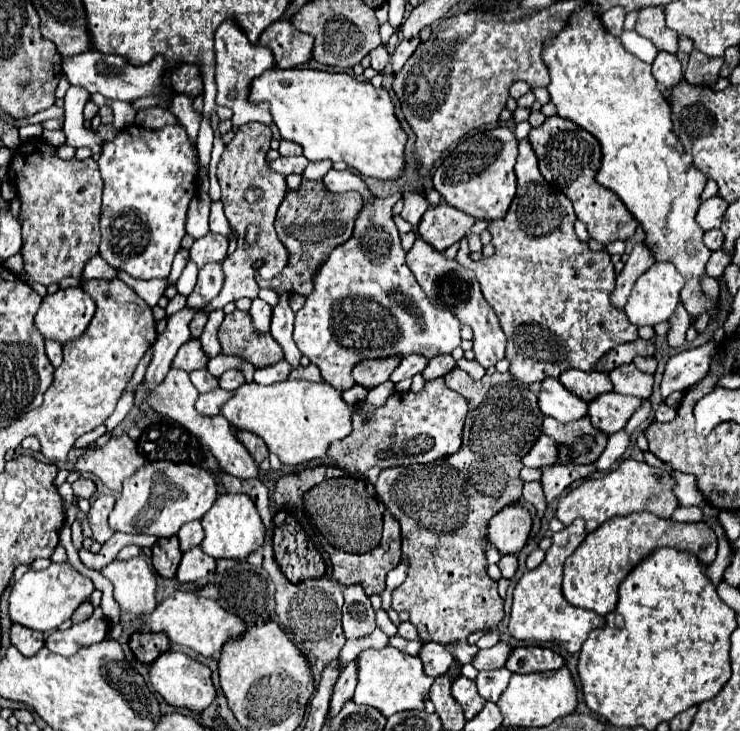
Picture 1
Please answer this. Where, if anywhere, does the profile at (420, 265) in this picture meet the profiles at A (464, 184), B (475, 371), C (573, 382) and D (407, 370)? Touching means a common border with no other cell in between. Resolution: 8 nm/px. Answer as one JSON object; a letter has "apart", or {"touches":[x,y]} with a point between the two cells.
{"A":"apart","B":{"touches":[480,364]},"C":"apart","D":"apart"}

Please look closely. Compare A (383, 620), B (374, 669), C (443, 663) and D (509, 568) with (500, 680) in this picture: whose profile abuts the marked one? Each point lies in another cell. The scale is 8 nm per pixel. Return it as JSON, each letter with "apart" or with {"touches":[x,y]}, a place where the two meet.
{"A":"apart","B":"apart","C":"apart","D":"apart"}

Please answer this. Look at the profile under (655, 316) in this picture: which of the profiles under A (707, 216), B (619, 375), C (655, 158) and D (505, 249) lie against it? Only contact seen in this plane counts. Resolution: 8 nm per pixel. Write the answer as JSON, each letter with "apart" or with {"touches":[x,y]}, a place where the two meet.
{"A":"apart","B":"apart","C":{"touches":[678,272]},"D":{"touches":[628,319]}}

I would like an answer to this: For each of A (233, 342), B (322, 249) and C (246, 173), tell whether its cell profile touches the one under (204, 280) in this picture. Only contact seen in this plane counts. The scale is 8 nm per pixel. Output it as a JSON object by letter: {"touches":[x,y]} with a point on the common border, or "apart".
{"A":"apart","B":"apart","C":{"touches":[220,289]}}

